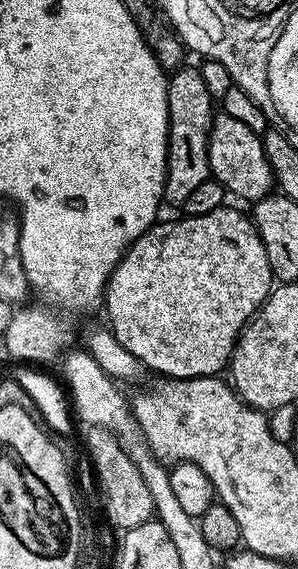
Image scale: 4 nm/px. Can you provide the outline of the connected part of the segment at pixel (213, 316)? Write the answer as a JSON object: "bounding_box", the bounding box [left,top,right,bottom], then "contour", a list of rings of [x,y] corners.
{"bounding_box":[106,206,274,380],"contour":[[[221,206],[210,210],[201,216],[184,216],[180,220],[168,220],[157,222],[148,228],[133,242],[128,248],[128,253],[118,262],[118,266],[112,271],[106,285],[106,304],[108,300],[108,320],[113,335],[134,356],[141,361],[145,368],[160,372],[161,377],[173,380],[189,380],[199,376],[214,376],[229,367],[232,359],[232,351],[236,348],[236,340],[240,337],[240,332],[248,325],[249,320],[259,312],[264,304],[264,299],[274,287],[274,277],[270,270],[270,262],[266,258],[266,246],[262,246],[262,238],[256,233],[251,219],[244,216],[236,208]]]}

